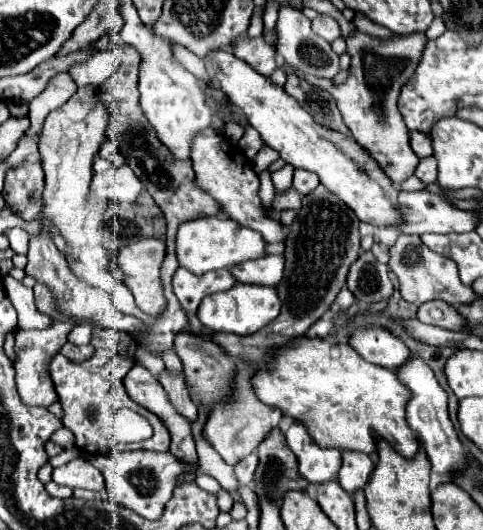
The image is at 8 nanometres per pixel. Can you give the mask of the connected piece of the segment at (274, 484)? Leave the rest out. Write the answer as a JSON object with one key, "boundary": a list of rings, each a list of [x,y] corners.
{"boundary":[[[275,429],[257,449],[259,465],[253,477],[253,489],[259,499],[281,505],[287,491],[305,491],[309,481],[299,475],[297,457],[285,445],[285,435]]]}

